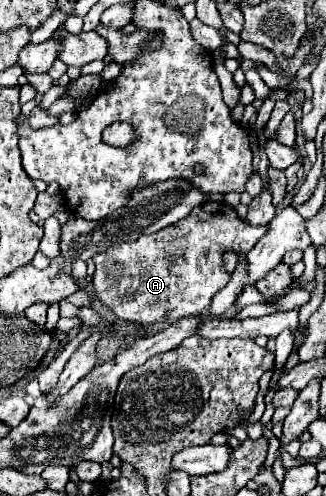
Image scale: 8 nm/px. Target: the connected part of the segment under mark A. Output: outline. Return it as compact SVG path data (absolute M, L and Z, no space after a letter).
M201 203L173 227L153 235L141 235L137 241L121 243L105 255L97 255L95 275L91 279L93 295L119 319L133 323L175 323L205 311L213 293L223 289L229 275L223 269L221 253L229 249L249 251L265 227L253 227L237 217L227 203Z

